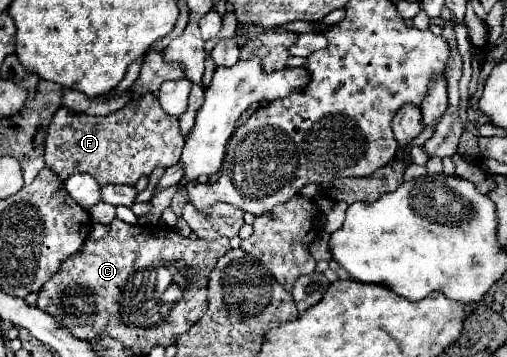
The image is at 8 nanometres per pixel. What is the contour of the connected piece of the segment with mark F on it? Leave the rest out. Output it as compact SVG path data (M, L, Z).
M148 94L140 100L130 100L124 108L108 116L88 116L60 108L44 138L44 160L62 182L74 174L90 174L100 186L134 186L142 176L150 176L156 168L174 166L180 160L182 146L184 136L178 118L162 112L158 100Z

